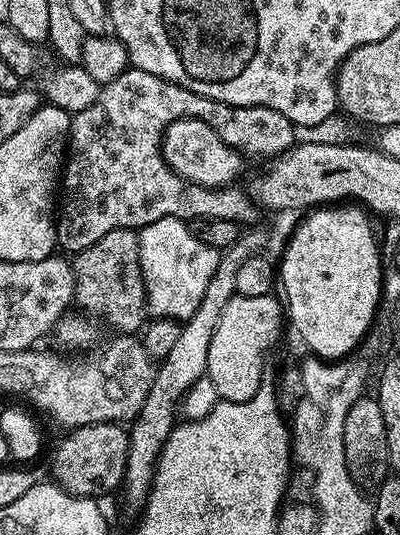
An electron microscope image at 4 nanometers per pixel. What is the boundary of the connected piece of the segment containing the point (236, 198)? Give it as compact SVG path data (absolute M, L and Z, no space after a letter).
M129 67L109 85L101 88L98 99L90 103L86 111L73 116L66 166L62 171L62 202L58 209L59 220L56 223L56 244L65 254L75 255L82 252L86 247L98 243L102 235L110 235L110 231L119 229L139 231L150 223L158 223L158 219L167 217L181 219L217 217L237 223L255 219L257 206L245 190L243 193L242 190L236 189L237 187L204 189L201 185L191 185L188 181L183 181L164 161L162 148L164 133L170 123L183 117L197 117L199 121L204 121L224 138L231 149L238 150L248 159L251 157L275 159L297 144L297 126L293 125L290 119L286 119L286 115L270 111L270 107L227 105L198 95L178 83L170 83L158 75L150 75L150 71Z

